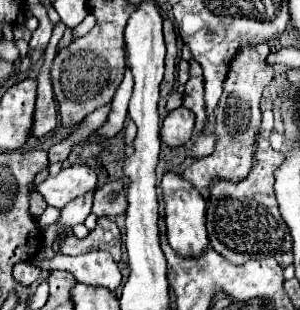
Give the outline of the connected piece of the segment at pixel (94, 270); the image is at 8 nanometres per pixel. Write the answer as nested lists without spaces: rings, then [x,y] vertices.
[[[90,251],[84,255],[76,255],[76,257],[58,253],[50,260],[36,262],[36,265],[45,272],[70,271],[76,277],[76,281],[82,281],[86,285],[100,285],[110,291],[116,291],[116,287],[122,281],[122,273],[120,273],[116,261],[106,251]]]

